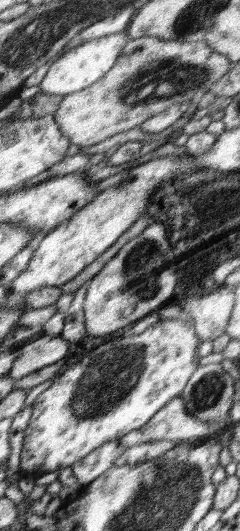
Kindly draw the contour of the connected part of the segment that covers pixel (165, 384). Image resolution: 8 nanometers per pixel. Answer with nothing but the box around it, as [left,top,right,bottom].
[19,319,201,478]

